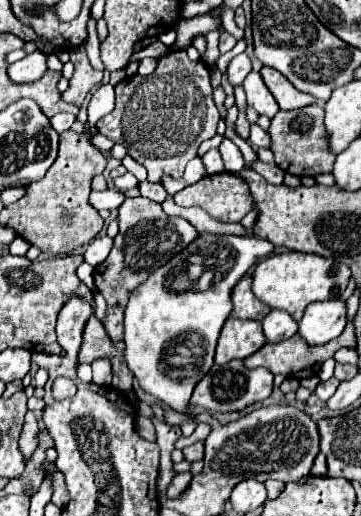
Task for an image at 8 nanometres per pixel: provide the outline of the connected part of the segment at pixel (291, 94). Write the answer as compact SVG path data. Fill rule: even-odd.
M263 67L259 73L263 75L263 81L265 81L267 89L273 93L273 97L279 103L281 109L289 111L289 109L299 109L299 107L315 103L313 95L297 91L279 71L273 71L271 67Z

